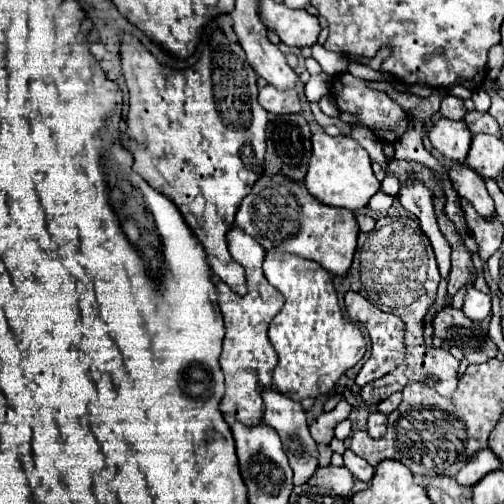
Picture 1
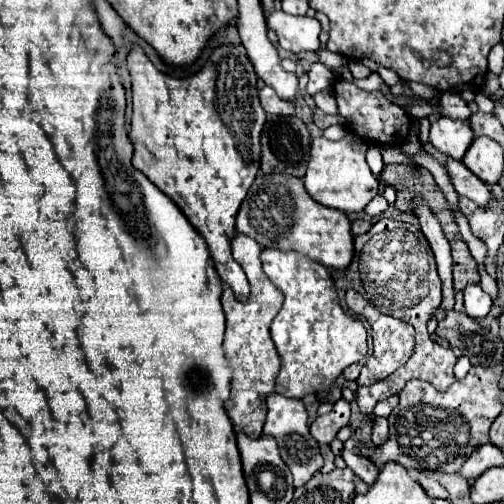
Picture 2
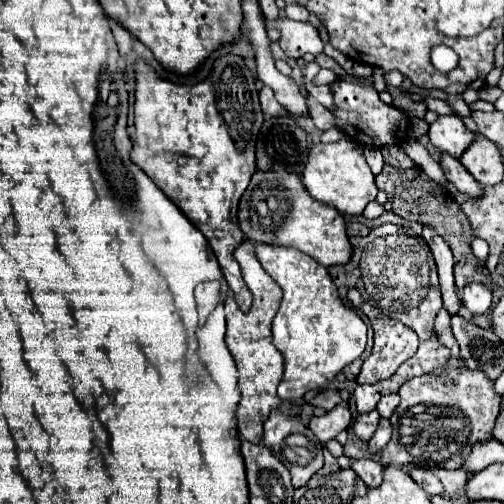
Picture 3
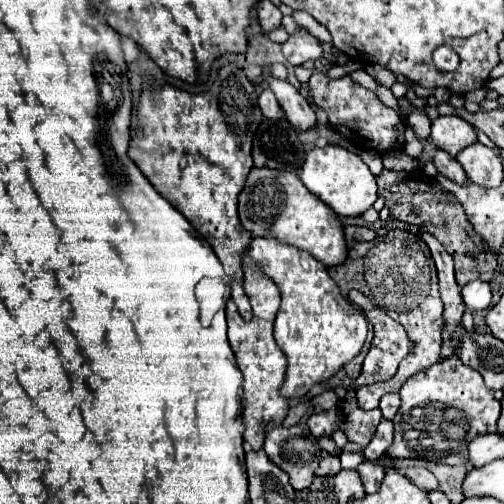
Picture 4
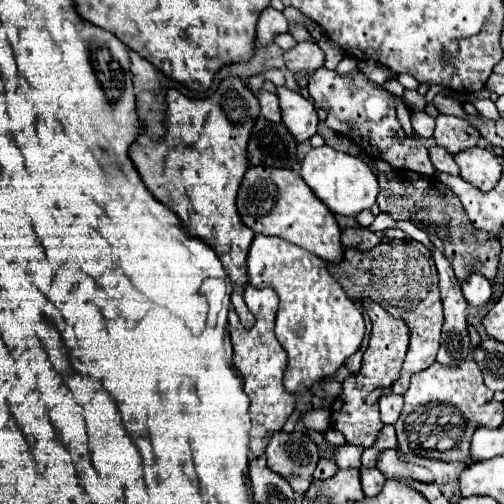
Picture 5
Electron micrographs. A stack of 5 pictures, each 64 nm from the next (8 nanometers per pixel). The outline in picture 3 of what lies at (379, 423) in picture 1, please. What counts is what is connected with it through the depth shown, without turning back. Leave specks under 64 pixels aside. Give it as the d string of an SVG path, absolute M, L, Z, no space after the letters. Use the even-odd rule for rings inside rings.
M382 418L382 420L380 420L380 424L378 424L378 428L376 428L376 432L374 432L374 436L372 436L372 438L370 438L370 442L368 442L368 450L370 450L372 454L380 452L380 450L388 444L390 436L392 436L390 422L388 422L386 418Z

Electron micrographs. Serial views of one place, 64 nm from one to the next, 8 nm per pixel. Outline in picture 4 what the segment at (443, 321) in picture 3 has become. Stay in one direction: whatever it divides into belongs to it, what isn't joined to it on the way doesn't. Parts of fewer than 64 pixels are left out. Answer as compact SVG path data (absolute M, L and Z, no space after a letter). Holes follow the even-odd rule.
M460 358L436 362L432 368L412 376L400 390L402 406L394 418L394 444L388 448L390 458L422 458L444 464L464 464L468 444L478 434L496 432L500 402L486 388L480 372L462 364Z

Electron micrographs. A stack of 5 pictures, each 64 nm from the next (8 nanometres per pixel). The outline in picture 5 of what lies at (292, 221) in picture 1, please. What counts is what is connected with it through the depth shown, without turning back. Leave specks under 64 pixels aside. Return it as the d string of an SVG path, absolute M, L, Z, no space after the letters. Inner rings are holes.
M250 166L244 174L244 180L236 198L238 214L242 222L258 234L280 236L308 252L320 256L326 262L340 262L344 246L340 242L340 228L334 220L334 214L320 204L308 184L288 168L268 168L268 166Z

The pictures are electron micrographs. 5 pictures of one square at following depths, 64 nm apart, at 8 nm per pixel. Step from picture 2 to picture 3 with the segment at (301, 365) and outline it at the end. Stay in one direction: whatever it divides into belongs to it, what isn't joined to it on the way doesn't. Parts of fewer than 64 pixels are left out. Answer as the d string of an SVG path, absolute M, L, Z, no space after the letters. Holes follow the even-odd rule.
M260 242L254 254L284 294L272 322L274 346L284 356L284 378L278 386L278 396L282 400L300 400L306 390L324 388L346 364L360 358L366 348L366 322L356 310L344 306L328 270L308 254Z

